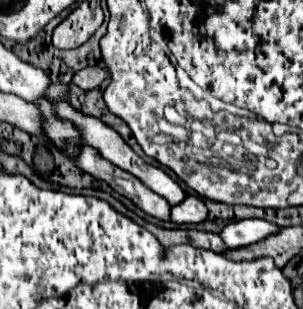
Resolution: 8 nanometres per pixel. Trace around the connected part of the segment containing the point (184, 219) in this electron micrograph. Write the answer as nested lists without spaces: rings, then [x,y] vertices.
[[[185,195],[185,199],[171,207],[171,221],[175,223],[199,223],[207,219],[207,207],[201,197]]]

